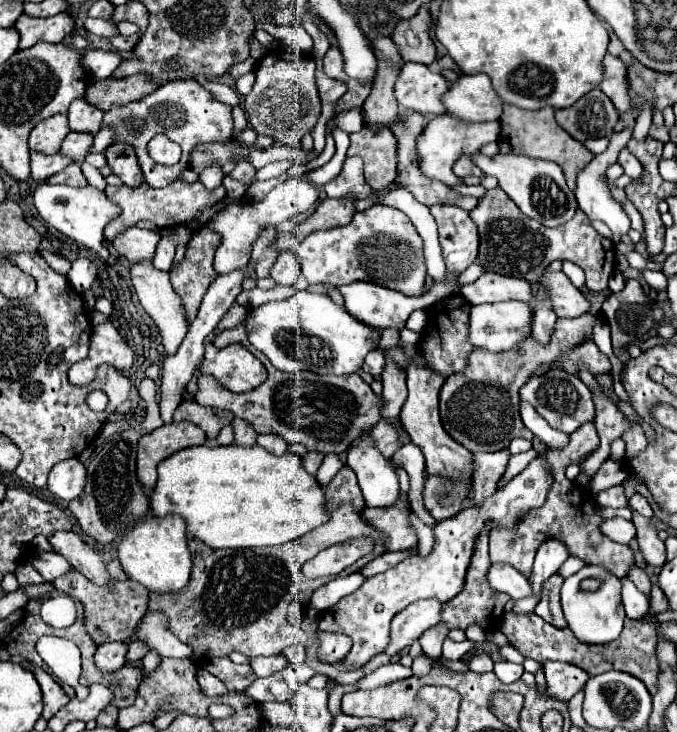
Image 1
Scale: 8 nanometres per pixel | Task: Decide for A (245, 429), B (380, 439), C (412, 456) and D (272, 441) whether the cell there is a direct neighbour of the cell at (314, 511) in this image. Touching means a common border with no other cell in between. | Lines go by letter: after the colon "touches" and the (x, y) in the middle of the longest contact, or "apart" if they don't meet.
A: touches (244, 446)
B: apart
C: apart
D: touches (270, 451)

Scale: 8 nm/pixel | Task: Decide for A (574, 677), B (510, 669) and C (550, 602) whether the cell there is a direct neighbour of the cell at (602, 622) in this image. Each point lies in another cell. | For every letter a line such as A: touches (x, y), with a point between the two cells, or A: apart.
A: apart
B: apart
C: touches (561, 605)

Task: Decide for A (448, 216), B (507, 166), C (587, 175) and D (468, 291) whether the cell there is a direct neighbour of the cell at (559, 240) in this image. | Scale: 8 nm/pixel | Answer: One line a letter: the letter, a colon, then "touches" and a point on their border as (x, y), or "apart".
A: touches (478, 233)
B: touches (528, 215)
C: touches (584, 212)
D: touches (511, 275)

